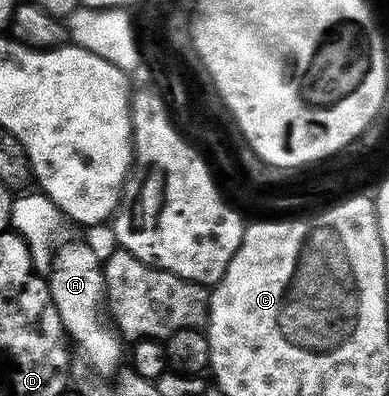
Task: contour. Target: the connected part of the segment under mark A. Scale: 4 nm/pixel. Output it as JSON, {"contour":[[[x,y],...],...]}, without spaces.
{"contour":[[[66,243],[53,252],[48,282],[56,313],[60,313],[69,342],[82,350],[83,357],[95,367],[91,368],[99,376],[106,377],[123,366],[124,343],[117,330],[104,318],[106,283],[102,277],[103,266],[100,255],[98,259],[97,253],[88,244]]]}

